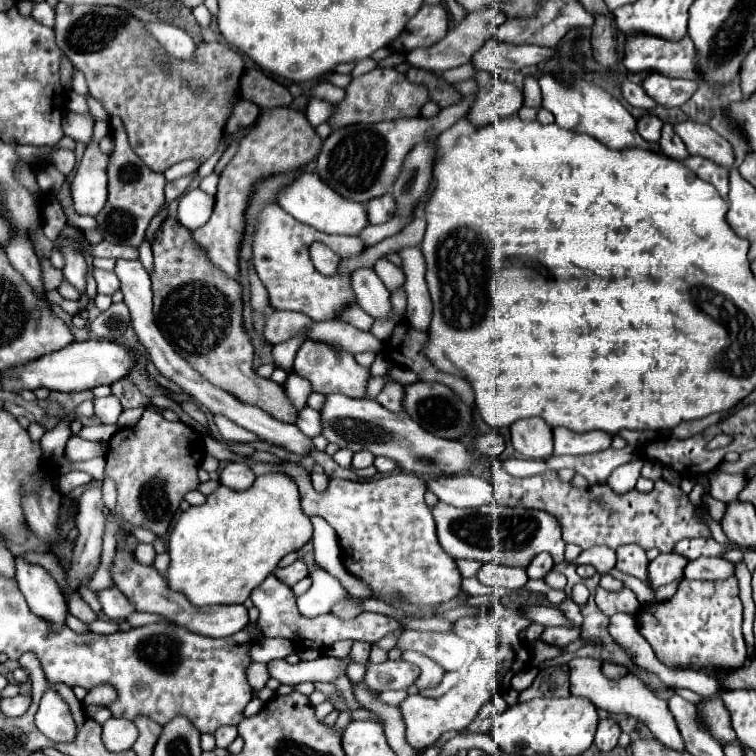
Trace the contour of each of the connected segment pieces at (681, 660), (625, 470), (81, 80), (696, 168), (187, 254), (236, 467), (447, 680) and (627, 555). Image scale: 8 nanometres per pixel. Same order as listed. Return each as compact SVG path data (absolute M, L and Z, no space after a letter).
M729 577L723 581L685 579L679 585L673 599L641 609L639 631L653 647L655 655L669 667L715 665L721 669L735 669L747 659L741 621L743 621L743 605L739 599L737 577Z
M641 459L617 467L617 469L611 473L611 477L607 479L609 487L615 489L617 493L623 493L623 491L627 493L627 491L631 491L631 489L635 487L639 475L641 475L641 467L643 467L643 461L641 461Z
M73 69L73 79L71 79L71 85L69 85L71 91L79 93L79 95L87 95L87 85L85 85L85 77L81 71Z
M689 157L685 161L685 165L703 181L711 183L719 195L723 199L727 199L727 191L729 191L729 171L709 159L703 159L703 157Z
M167 219L153 241L153 257L155 257L155 269L151 273L153 281L153 303L155 303L155 319L159 329L165 333L167 341L185 357L193 369L197 369L205 379L213 381L213 385L225 389L233 397L237 397L245 405L253 405L275 417L283 423L295 423L297 409L287 399L281 385L273 383L271 379L263 379L253 371L253 345L249 335L243 329L241 323L241 287L235 279L227 277L219 267L211 263L211 259L205 255L205 251L195 243L191 231L183 227L175 219Z
M227 463L219 477L219 483L233 491L245 491L253 485L253 481L255 481L255 475L247 465L241 465L241 463Z
M445 673L441 685L437 685L437 687L433 687L433 689L425 689L425 691L421 691L421 693L423 693L423 695L429 695L429 697L439 697L439 695L447 693L451 687L455 687L457 681L459 681L459 673Z
M621 545L617 547L617 569L623 573L629 573L633 577L639 577L645 581L645 569L647 569L647 557L645 551L641 551L639 545Z

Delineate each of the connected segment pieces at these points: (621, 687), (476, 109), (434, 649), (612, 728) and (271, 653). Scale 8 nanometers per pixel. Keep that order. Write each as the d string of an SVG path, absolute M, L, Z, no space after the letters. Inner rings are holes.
M577 657L569 661L569 691L575 697L585 697L589 699L597 709L603 709L607 713L625 713L629 717L635 717L639 723L651 729L651 733L665 745L673 745L673 749L683 749L681 733L677 733L677 725L673 721L673 715L669 711L669 705L665 699L657 697L647 685L637 679L635 675L625 675L619 681L609 679L603 669L599 659L589 659L589 657Z
M497 79L493 89L487 95L477 97L467 117L475 127L481 127L497 119L511 117L521 107L523 107L523 93L515 85Z
M403 631L397 639L401 651L417 651L437 661L445 671L457 671L467 663L469 645L455 633L435 633L435 631Z
M607 717L607 719L599 721L597 733L595 733L597 749L603 751L603 753L609 753L611 749L617 747L619 735L621 735L621 729L619 729L619 725L617 725L617 721L613 717Z
M261 639L251 647L251 659L257 663L269 663L273 659L285 659L295 651L295 645L287 639Z

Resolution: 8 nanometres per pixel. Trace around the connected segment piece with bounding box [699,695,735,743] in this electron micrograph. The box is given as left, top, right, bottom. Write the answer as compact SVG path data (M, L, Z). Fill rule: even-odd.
M719 695L709 697L709 701L699 705L699 715L703 717L703 721L707 723L709 731L721 741L721 743L729 743L735 741L735 733L729 725L729 711L721 705Z

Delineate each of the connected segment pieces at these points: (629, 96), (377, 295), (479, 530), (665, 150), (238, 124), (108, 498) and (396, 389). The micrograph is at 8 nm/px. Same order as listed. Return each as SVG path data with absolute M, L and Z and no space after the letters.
M623 81L621 85L621 91L623 91L623 97L633 105L633 107L639 107L639 109L645 109L645 111L651 111L657 103L641 89L641 85L635 85L635 83L629 83L629 81Z
M355 269L351 275L351 287L357 303L371 317L391 317L389 291L381 285L381 279L373 269Z
M439 503L433 511L435 523L437 523L437 537L439 543L445 551L451 553L453 559L475 559L481 563L499 563L499 565L509 565L509 567L527 567L531 563L531 559L543 551L551 553L554 563L563 563L563 551L565 551L566 543L561 539L561 527L557 517L553 517L551 513L545 511L537 511L537 509L525 509L525 507L501 507L497 503L489 503L483 507L473 507L473 509L457 509L451 505L443 505Z
M671 123L663 125L663 133L661 133L659 147L661 147L661 153L663 155L667 155L671 159L677 159L677 161L683 161L683 159L689 157L683 141L677 135L673 135L673 125Z
M239 99L231 109L231 115L229 115L227 125L225 125L225 133L237 133L239 129L253 125L257 115L259 115L259 107L253 101Z
M105 477L103 479L103 501L105 501L105 507L107 509L115 509L115 503L117 503L117 489L115 489L115 481Z
M387 381L381 393L377 395L377 403L381 403L385 409L399 413L401 411L401 395L403 395L403 385L397 381Z

